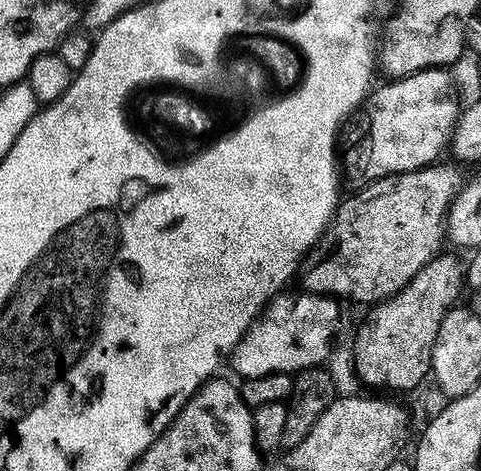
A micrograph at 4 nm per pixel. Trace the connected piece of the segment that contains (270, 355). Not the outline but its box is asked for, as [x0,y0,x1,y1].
[231,292,341,380]

